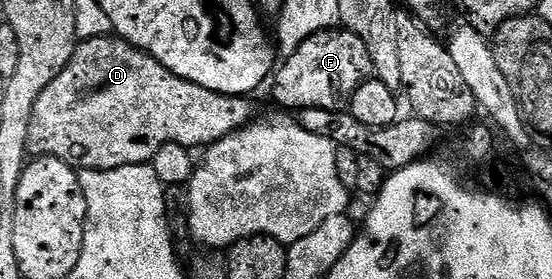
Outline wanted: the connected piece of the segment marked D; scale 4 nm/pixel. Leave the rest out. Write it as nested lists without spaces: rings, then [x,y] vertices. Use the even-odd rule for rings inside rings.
[[[114,34],[101,36],[100,38],[81,41],[77,50],[72,54],[72,62],[68,62],[68,66],[64,66],[64,70],[60,70],[60,74],[56,74],[56,78],[52,82],[48,82],[48,86],[44,86],[40,98],[36,98],[36,106],[30,119],[28,148],[35,157],[51,156],[52,158],[60,158],[75,170],[84,168],[88,170],[116,170],[120,166],[150,164],[156,150],[160,150],[160,146],[165,144],[179,144],[188,149],[206,148],[216,141],[224,139],[225,136],[239,132],[241,128],[247,128],[255,119],[252,101],[253,99],[244,96],[229,96],[228,94],[220,94],[216,90],[204,90],[204,86],[196,86],[192,82],[172,74],[172,70],[168,70],[160,62],[156,62],[156,58],[152,58],[147,52],[141,52],[139,48],[132,46],[127,40]]]

